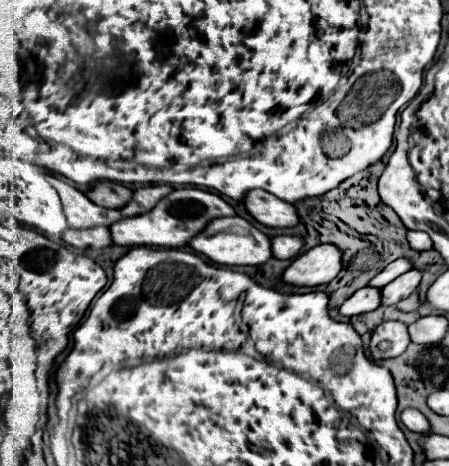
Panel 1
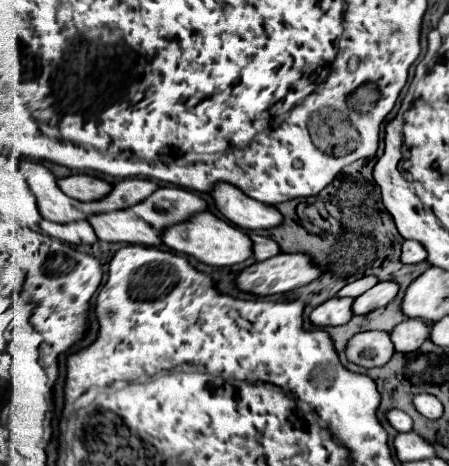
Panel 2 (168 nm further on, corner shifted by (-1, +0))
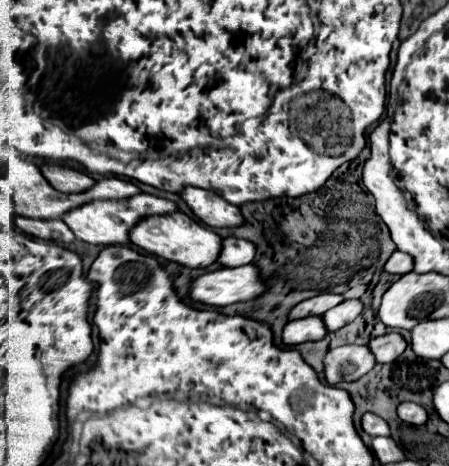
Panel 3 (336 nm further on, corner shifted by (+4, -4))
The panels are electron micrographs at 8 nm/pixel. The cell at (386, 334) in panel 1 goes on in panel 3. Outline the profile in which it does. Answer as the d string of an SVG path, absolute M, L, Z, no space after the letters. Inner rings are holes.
M340 346L324 356L324 380L334 386L338 382L354 382L374 368L372 354L366 346Z

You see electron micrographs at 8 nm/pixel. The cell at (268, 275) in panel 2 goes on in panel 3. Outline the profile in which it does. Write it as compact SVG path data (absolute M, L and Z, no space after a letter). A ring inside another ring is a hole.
M246 264L238 268L218 268L198 276L196 280L192 280L188 296L194 302L220 308L256 298L264 290L266 284L260 280L258 268L254 264Z

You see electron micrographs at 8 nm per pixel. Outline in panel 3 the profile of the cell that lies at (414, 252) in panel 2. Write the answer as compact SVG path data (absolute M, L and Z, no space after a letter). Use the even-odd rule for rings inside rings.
M396 250L396 252L388 258L388 262L386 262L384 270L386 270L388 274L400 274L400 276L402 276L402 274L412 272L412 266L414 266L412 256L408 256L408 254L404 254L404 252Z

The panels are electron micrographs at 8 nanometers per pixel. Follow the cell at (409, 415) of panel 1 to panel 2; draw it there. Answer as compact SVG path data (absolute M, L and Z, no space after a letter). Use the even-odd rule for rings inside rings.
M389 410L387 418L389 418L391 426L397 432L409 432L409 430L413 430L413 420L405 412L401 412L401 410Z

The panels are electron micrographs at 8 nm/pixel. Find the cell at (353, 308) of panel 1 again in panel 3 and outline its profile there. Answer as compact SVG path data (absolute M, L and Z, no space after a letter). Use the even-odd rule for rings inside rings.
M308 316L300 320L292 320L282 330L282 342L286 346L298 346L302 342L316 342L326 336L324 322L320 316Z

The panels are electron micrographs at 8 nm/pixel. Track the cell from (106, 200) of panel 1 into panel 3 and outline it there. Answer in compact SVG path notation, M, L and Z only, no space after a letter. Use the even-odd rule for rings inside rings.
M46 164L40 168L42 176L52 184L52 188L60 190L60 192L84 192L88 190L88 186L94 184L94 180L90 176L86 176L84 172L78 172L74 168L68 166L60 166L60 164Z

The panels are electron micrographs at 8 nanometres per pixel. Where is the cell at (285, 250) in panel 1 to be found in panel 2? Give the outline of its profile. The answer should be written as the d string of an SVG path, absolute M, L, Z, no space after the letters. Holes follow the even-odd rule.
M249 234L253 238L253 244L255 244L255 252L253 252L253 258L255 260L267 260L267 258L273 258L281 252L279 244L271 238L265 238L265 236L257 236L257 234Z

